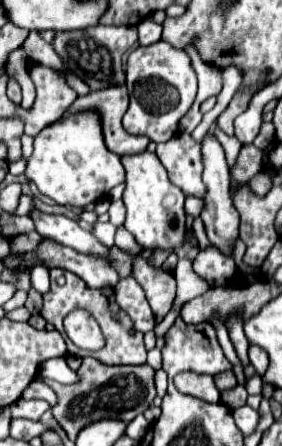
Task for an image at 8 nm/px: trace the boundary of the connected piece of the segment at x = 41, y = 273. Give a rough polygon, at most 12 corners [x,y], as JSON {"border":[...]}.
{"border":[[46,266],[32,270],[32,286],[40,294],[50,290]]}

